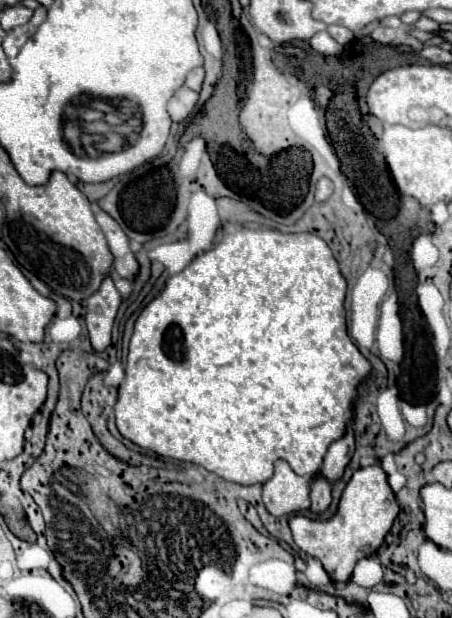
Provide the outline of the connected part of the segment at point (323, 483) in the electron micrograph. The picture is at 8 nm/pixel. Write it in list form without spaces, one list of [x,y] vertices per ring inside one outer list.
[[[316,477],[316,479],[310,481],[310,489],[312,489],[312,493],[310,493],[312,507],[310,509],[314,513],[320,513],[330,505],[330,485],[332,483],[328,479],[324,479],[324,477]]]

